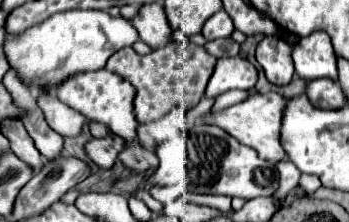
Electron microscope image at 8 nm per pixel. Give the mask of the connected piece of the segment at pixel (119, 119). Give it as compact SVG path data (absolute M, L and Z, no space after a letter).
M97 69L97 71L83 71L75 73L59 83L55 87L57 99L71 109L83 113L87 119L95 119L105 123L115 135L119 135L125 141L125 149L119 151L117 161L121 161L131 173L145 173L151 169L151 163L147 159L147 149L137 141L137 119L133 113L133 97L135 97L135 87L123 79L117 73L111 73L107 69Z

